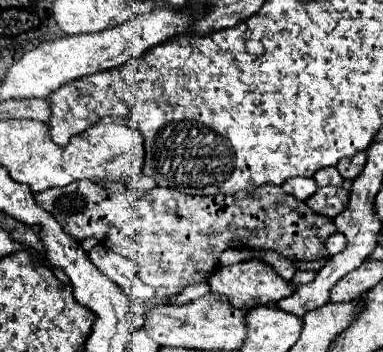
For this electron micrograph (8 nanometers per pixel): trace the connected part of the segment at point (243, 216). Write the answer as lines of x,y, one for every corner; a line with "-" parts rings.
80,180
64,188
52,188
34,194
40,208
56,218
68,236
74,240
84,240
96,236
100,244
116,254
132,260
140,270
140,280
154,288
158,296
174,296
188,284
202,282
208,272
214,270
218,258
228,248
262,248
280,252
292,260
320,260
328,256
326,240
336,232
332,218
324,218
308,210
308,206
288,194
282,186
260,186
254,192
240,194
216,194
216,196
190,196
172,188
154,188
144,198
134,198
132,190
110,192
94,182

